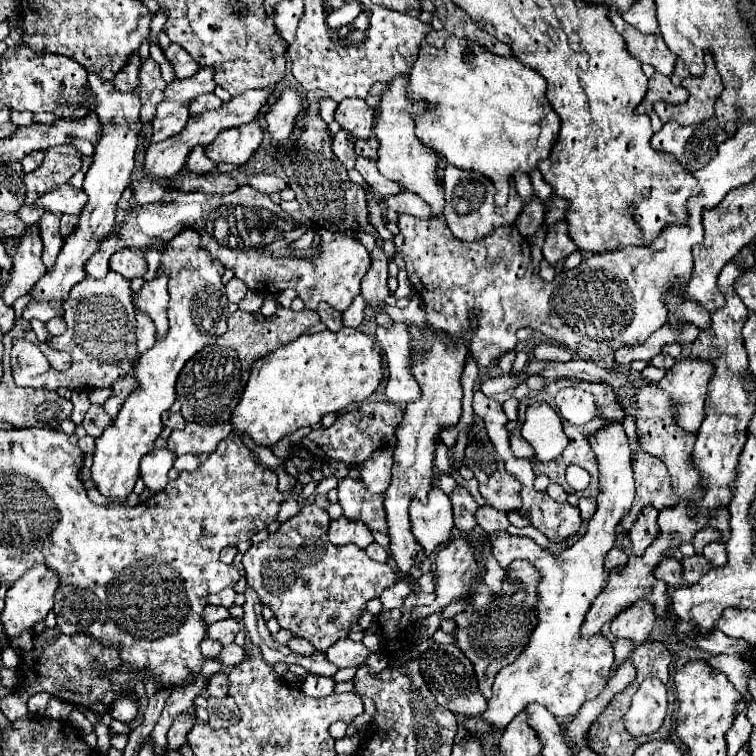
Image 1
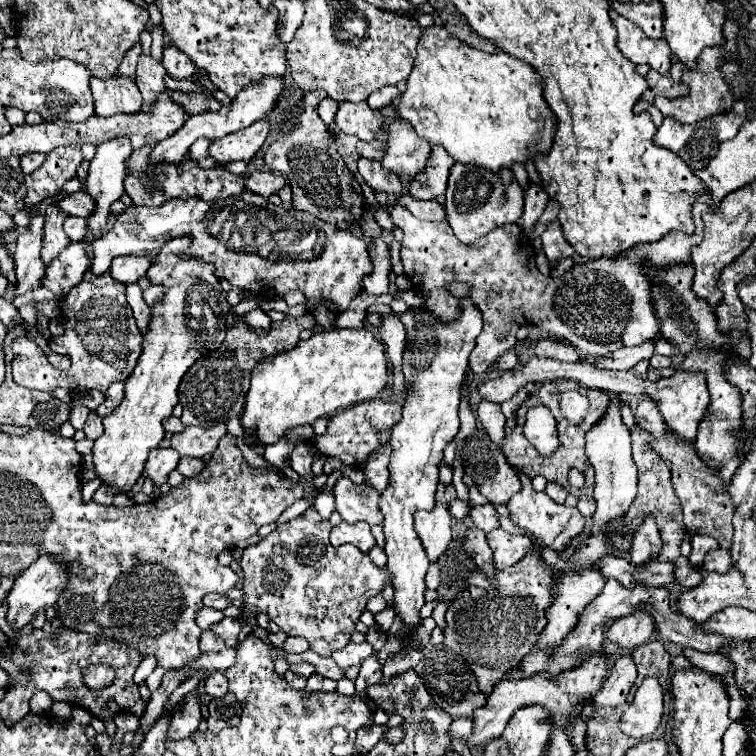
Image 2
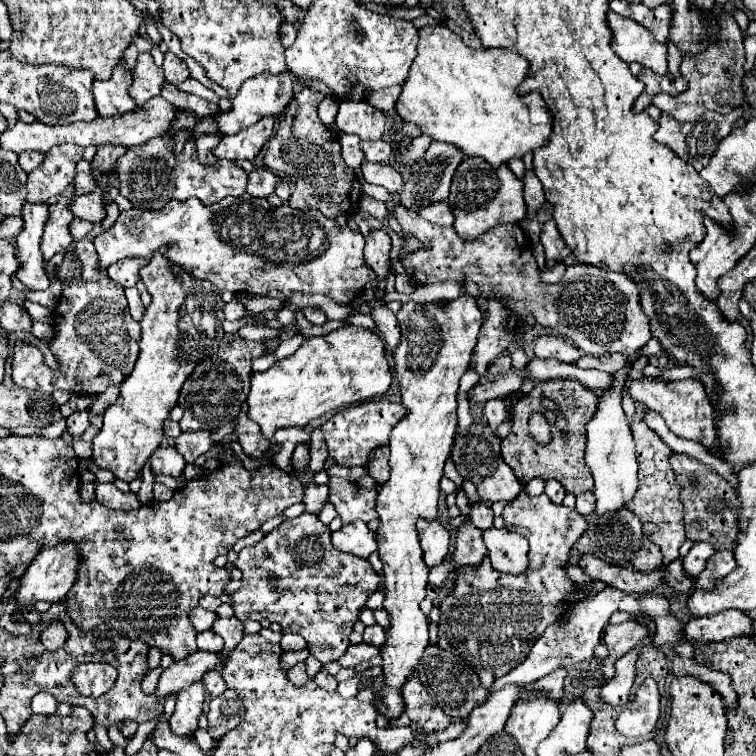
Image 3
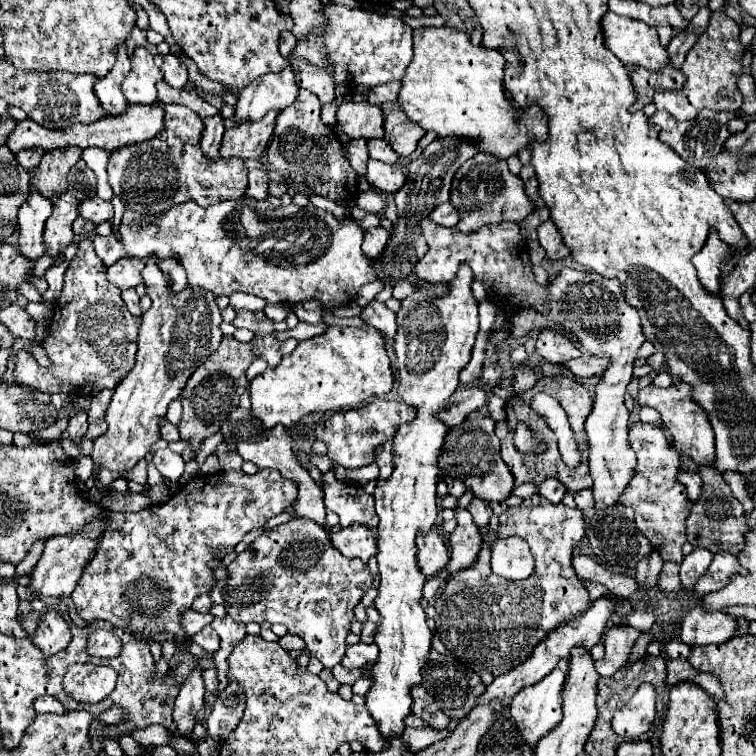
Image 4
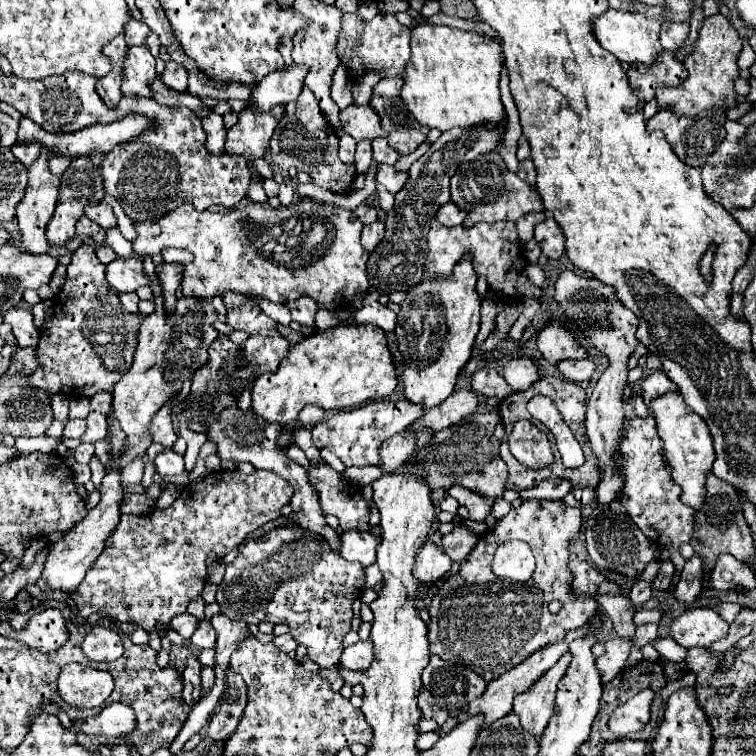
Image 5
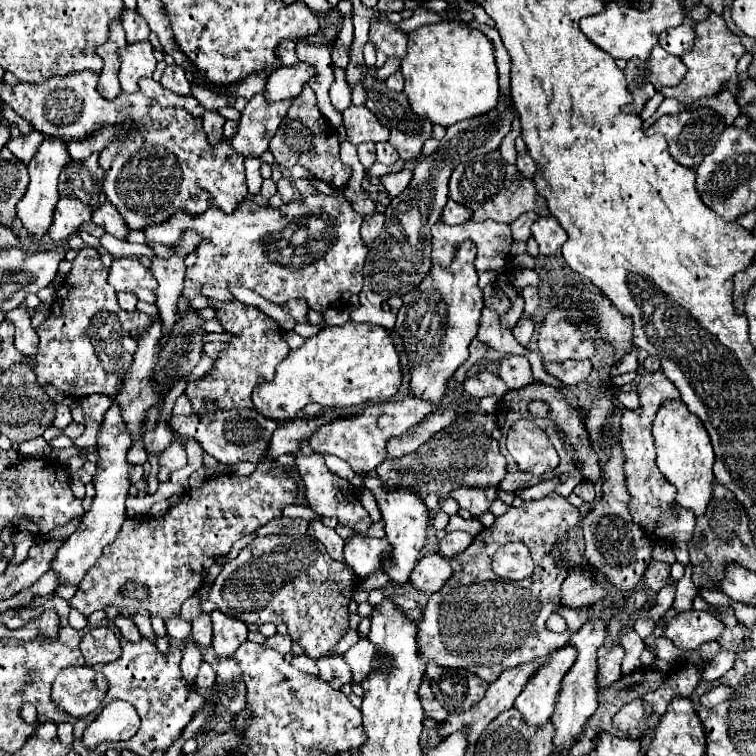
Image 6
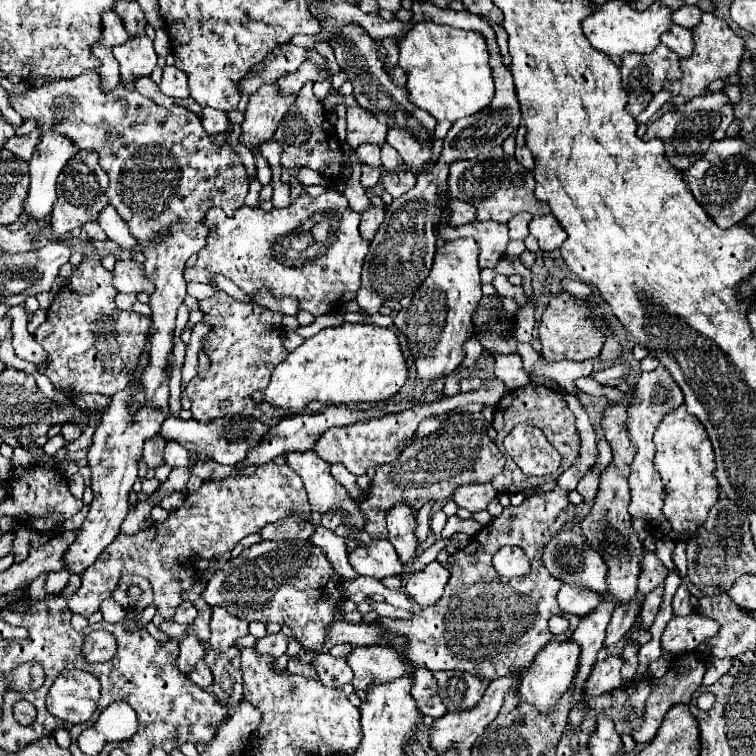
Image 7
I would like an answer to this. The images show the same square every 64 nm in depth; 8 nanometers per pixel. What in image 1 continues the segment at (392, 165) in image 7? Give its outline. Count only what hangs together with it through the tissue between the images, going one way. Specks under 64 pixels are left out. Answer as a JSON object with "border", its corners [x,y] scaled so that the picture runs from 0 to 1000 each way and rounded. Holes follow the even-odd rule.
{"border":[[[492,180],[487,185],[471,185],[471,204],[474,206],[484,206],[484,209],[492,209],[497,212],[500,209],[500,185]]]}

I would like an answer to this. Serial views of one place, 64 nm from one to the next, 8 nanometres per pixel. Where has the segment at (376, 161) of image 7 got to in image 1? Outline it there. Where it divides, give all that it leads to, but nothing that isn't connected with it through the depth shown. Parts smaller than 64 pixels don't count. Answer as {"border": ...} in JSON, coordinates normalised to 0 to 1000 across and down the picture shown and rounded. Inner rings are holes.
{"border":[[[450,172],[450,175],[442,180],[442,193],[439,193],[439,198],[442,198],[444,209],[447,209],[460,225],[466,225],[466,222],[468,222],[468,214],[471,214],[468,188],[471,188],[471,183],[466,183],[466,180],[463,180],[460,175],[455,175],[455,172]]]}

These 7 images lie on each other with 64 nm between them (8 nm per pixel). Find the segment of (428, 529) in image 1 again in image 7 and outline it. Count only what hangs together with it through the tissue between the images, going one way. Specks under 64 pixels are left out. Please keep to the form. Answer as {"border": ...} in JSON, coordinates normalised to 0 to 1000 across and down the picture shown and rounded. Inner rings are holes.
{"border":[[[569,743],[558,757],[542,759],[537,770],[537,786],[556,804],[577,802],[582,796],[582,788],[587,786],[590,770],[593,770],[593,754],[579,743]]]}

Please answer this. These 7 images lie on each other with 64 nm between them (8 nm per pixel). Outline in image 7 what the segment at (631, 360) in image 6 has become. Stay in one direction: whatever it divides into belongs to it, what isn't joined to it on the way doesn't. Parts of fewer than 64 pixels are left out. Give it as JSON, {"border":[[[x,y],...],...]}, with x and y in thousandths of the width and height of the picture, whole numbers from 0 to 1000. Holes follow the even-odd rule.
{"border":[[[816,480],[804,485],[803,488],[784,493],[783,500],[790,505],[798,508],[808,501],[823,500],[833,489],[833,483],[831,480]]]}

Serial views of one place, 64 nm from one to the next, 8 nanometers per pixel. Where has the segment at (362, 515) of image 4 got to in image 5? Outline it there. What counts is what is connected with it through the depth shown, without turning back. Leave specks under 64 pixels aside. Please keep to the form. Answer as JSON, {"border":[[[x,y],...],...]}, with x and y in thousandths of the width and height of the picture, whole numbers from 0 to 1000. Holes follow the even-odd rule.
{"border":[[[423,608],[410,611],[407,635],[415,643],[423,672],[429,680],[439,680],[450,688],[450,698],[455,701],[487,701],[487,683],[489,672],[487,664],[479,659],[476,646],[458,640],[458,632],[442,624],[434,614]]]}

